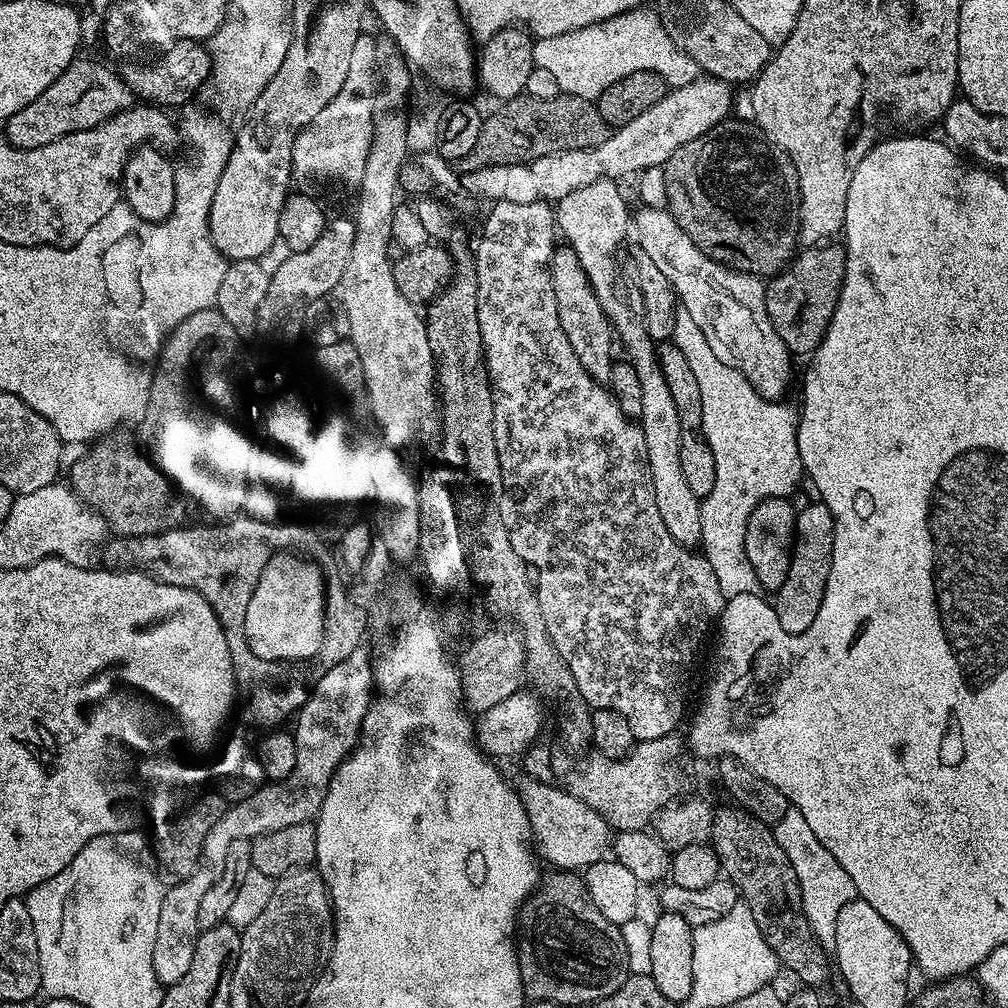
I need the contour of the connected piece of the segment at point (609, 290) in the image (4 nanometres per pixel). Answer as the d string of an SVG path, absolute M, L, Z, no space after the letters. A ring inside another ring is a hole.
M599 180L590 182L590 186L582 186L582 190L574 190L566 194L555 205L556 222L562 236L565 236L567 247L578 254L578 262L582 262L582 270L586 270L588 281L592 284L594 294L598 302L602 302L602 310L608 316L615 335L624 343L627 359L638 370L638 383L642 386L642 414L638 417L638 423L646 438L646 458L650 470L650 482L654 486L654 502L658 502L658 514L662 514L662 522L666 522L666 530L670 530L670 536L685 546L699 545L702 534L702 518L700 517L701 497L690 490L686 482L686 474L682 470L682 434L680 433L680 408L674 406L674 397L670 395L670 386L666 386L666 378L660 365L657 341L652 339L648 327L644 325L643 315L636 312L628 305L628 300L616 289L616 251L624 240L624 235L630 232L630 212L628 216L628 204L620 193L621 185L615 180Z

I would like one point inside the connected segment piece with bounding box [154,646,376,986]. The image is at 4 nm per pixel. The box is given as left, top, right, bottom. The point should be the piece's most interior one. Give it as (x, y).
(329, 725)

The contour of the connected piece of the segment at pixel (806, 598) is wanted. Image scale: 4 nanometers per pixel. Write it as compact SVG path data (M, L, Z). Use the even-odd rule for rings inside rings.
M813 502L796 514L796 534L792 549L790 570L786 582L774 593L776 617L782 630L802 634L810 630L810 622L818 618L818 606L822 606L822 594L826 594L826 578L830 578L830 562L834 546L834 518L825 504Z

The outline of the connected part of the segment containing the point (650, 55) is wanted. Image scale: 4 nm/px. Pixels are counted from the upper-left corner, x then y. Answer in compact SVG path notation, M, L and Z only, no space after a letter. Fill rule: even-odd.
M641 6L618 14L609 20L591 24L570 34L558 34L554 38L539 38L533 46L535 67L547 70L555 76L561 93L595 101L618 78L634 74L638 70L654 70L662 74L669 89L686 86L700 79L702 69L670 38L660 13L655 7Z

